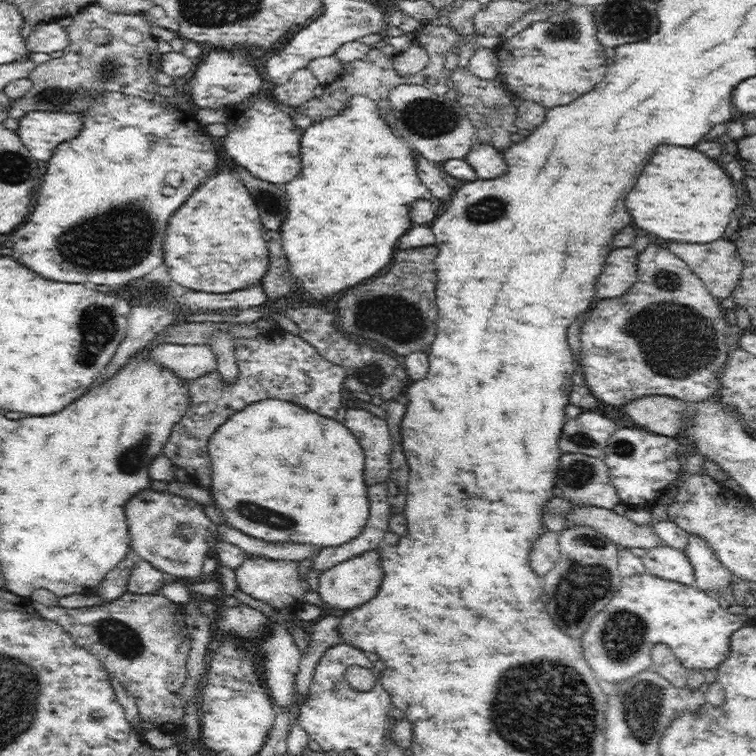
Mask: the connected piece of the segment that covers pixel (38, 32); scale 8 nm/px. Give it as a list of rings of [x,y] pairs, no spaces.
[[[54,20],[52,23],[38,23],[25,39],[26,48],[30,52],[50,53],[66,50],[70,44],[70,37],[65,27]]]

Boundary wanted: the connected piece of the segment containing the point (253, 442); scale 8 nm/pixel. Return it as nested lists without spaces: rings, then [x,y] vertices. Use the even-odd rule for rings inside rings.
[[[265,398],[254,402],[250,406],[245,406],[244,410],[239,410],[238,414],[232,414],[226,422],[223,422],[217,429],[216,434],[209,438],[207,452],[211,461],[211,495],[214,496],[213,504],[222,512],[225,520],[232,527],[238,528],[242,532],[254,538],[260,538],[268,542],[310,542],[320,548],[341,545],[351,538],[357,537],[364,528],[369,515],[368,497],[366,494],[366,484],[364,484],[364,452],[354,438],[354,434],[338,420],[324,418],[320,414],[314,414],[294,402],[288,402],[276,398]]]

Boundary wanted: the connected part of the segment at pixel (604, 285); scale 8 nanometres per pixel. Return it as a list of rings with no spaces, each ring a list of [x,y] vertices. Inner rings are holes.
[[[633,246],[611,249],[595,283],[595,300],[622,296],[635,283],[638,256]]]

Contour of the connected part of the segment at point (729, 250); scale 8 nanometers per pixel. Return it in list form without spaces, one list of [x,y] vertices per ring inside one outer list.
[[[716,240],[709,243],[672,242],[668,246],[678,258],[681,258],[694,271],[694,274],[705,284],[714,298],[728,298],[738,286],[743,271],[743,260],[738,254],[736,245],[730,240]]]

